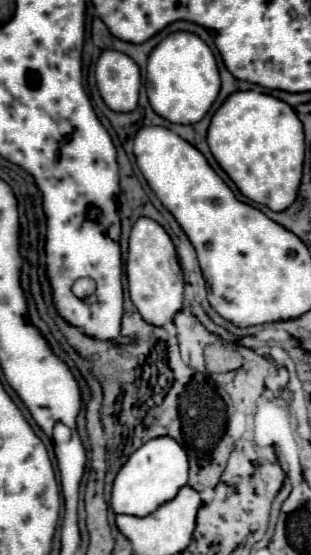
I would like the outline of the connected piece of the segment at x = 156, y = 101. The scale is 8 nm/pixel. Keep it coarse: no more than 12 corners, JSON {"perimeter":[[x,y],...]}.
{"perimeter":[[191,32],[149,54],[151,108],[199,122],[221,88],[211,48]]}

